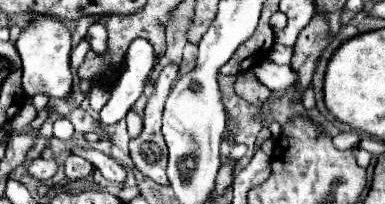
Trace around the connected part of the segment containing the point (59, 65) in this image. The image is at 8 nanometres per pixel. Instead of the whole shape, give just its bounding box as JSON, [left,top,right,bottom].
[16,17,72,97]

